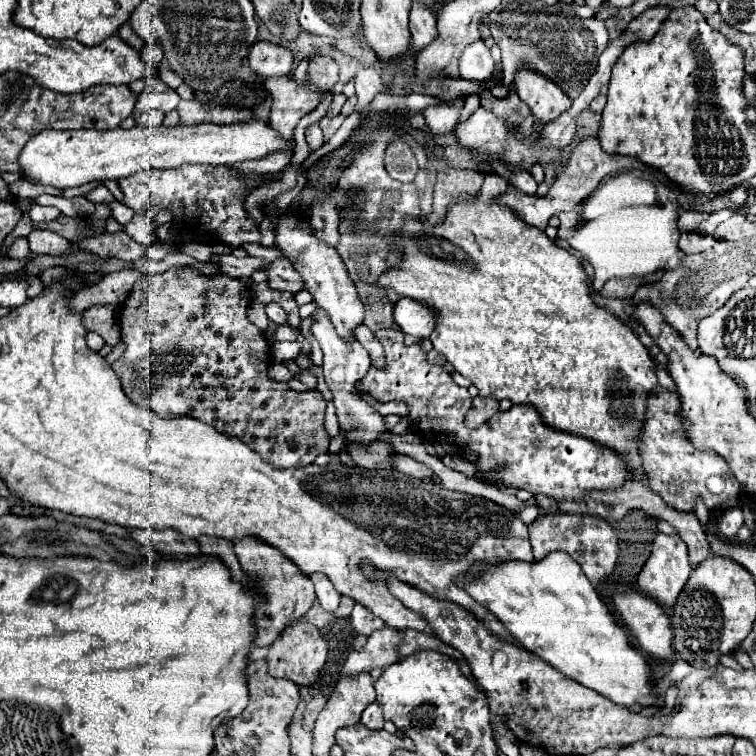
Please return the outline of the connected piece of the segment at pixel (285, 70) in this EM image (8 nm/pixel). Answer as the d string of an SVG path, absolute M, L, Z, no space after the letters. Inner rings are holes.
M258 40L252 44L248 54L248 66L262 78L286 76L296 70L294 52L268 40Z

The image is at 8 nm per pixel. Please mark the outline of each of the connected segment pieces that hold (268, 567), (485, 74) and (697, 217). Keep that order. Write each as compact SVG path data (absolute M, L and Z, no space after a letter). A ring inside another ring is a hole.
M246 536L242 540L236 540L234 552L240 560L242 570L256 582L256 586L268 598L268 602L262 604L256 614L256 626L258 626L256 648L270 646L280 636L280 632L286 628L286 624L296 622L310 610L310 606L316 598L314 584L312 584L310 576L306 576L304 572L298 572L298 566L290 558L284 558L282 552L278 552L278 548L266 544L264 540L258 540L256 536Z
M482 38L464 48L460 56L458 72L466 80L488 80L490 78L490 72L494 72L494 60Z
M682 210L680 212L680 220L678 226L682 232L692 232L698 230L702 222L706 222L710 216L710 212L696 212L696 210Z

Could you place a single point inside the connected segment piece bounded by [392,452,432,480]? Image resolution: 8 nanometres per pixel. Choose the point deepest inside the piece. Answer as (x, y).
(402, 463)

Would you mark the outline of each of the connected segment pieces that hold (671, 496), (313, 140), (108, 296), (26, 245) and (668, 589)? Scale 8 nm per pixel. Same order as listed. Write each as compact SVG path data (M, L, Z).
M658 388L646 400L646 416L644 424L634 438L638 444L640 458L644 462L644 470L648 474L648 484L654 492L658 492L666 504L672 508L692 512L694 498L702 496L710 510L720 506L736 506L736 496L740 494L740 484L730 472L726 460L710 450L696 450L682 430L682 422L678 420L678 394L670 390Z
M314 124L314 126L310 126L310 128L306 130L306 142L308 142L308 146L310 146L310 152L316 152L318 148L322 148L324 138L322 138L322 130L320 130L318 124Z
M122 270L108 274L98 284L83 288L78 294L74 294L68 300L68 308L72 312L82 312L95 304L120 304L126 292L130 292L132 284L136 284L144 276L146 274L140 270Z
M16 238L10 246L8 246L8 250L6 250L6 258L16 258L16 260L24 260L26 256L28 256L28 252L30 252L30 242L28 242L28 238Z
M658 532L656 538L654 538L652 554L646 560L646 564L642 566L640 574L638 574L640 592L650 596L650 598L654 598L654 600L658 600L666 608L670 608L676 602L676 598L680 596L688 576L690 576L690 562L688 562L686 542L682 542L678 536L666 536L666 534Z

